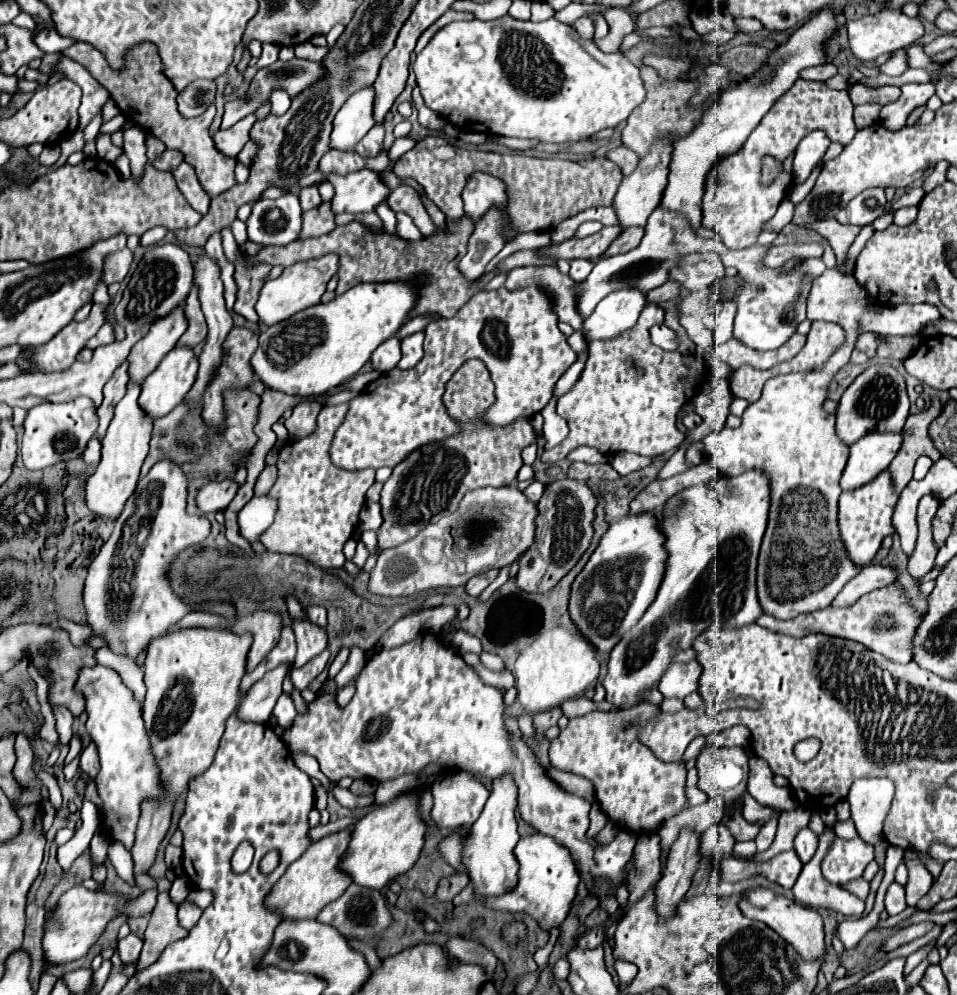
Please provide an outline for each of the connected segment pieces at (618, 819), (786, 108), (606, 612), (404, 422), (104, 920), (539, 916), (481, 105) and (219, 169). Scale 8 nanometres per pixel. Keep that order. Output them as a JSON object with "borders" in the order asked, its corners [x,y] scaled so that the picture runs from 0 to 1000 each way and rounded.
{"borders":[[[[677,706],[648,716],[621,714],[606,722],[598,722],[591,734],[577,744],[573,755],[577,770],[602,780],[608,776],[608,782],[621,788],[623,804],[631,818],[648,832],[665,838],[683,836],[694,824],[706,820],[717,806],[717,772],[711,766],[690,766],[679,752],[667,746],[665,732],[654,734],[654,720],[656,724],[673,728],[688,716],[690,712]]],[[[834,80],[815,101],[813,105],[809,105],[809,109],[798,117],[798,121],[794,123],[794,127],[782,137],[780,145],[767,153],[767,157],[757,157],[754,165],[748,165],[748,169],[744,169],[738,177],[738,195],[734,197],[734,227],[740,231],[746,231],[748,235],[752,235],[754,243],[759,249],[771,251],[771,249],[782,249],[786,245],[790,245],[792,235],[796,233],[796,227],[811,215],[813,205],[819,201],[823,189],[828,187],[828,175],[817,171],[805,185],[796,183],[796,159],[798,157],[807,157],[811,159],[815,165],[819,165],[819,161],[830,155],[834,143],[846,135],[848,131],[861,131],[865,135],[865,139],[869,143],[876,143],[880,147],[886,147],[890,143],[897,130],[890,119],[890,103],[886,92],[882,90],[869,90],[865,88],[861,82],[844,82],[844,80]]],[[[685,515],[656,517],[637,527],[623,555],[602,579],[596,597],[596,619],[625,655],[635,657],[683,605],[688,587],[692,587],[692,575],[696,573],[694,543]]],[[[556,287],[541,289],[541,291],[525,288],[512,293],[499,293],[481,310],[479,316],[466,322],[449,324],[443,334],[447,342],[443,342],[443,360],[437,364],[437,368],[433,368],[431,372],[412,370],[405,376],[399,376],[395,382],[385,386],[380,394],[366,404],[364,418],[359,426],[353,430],[347,444],[347,452],[345,452],[347,464],[353,470],[362,470],[362,472],[399,470],[399,468],[412,470],[431,452],[443,446],[449,446],[454,442],[462,442],[476,436],[479,426],[466,416],[466,410],[462,406],[462,396],[470,378],[491,360],[504,362],[510,374],[516,376],[518,404],[508,414],[508,424],[514,428],[529,428],[543,418],[554,420],[562,416],[577,400],[579,388],[585,382],[585,378],[604,360],[600,352],[594,348],[591,338],[583,332],[583,320],[579,318],[579,308],[575,306],[575,297],[571,297],[566,289],[556,289]]],[[[77,890],[71,896],[67,896],[59,909],[56,919],[46,927],[46,939],[44,939],[44,955],[46,955],[46,969],[69,969],[75,965],[86,963],[94,951],[104,943],[111,929],[123,919],[130,917],[136,923],[148,921],[159,917],[163,907],[163,894],[150,896],[146,903],[132,907],[130,903],[115,901],[113,896],[96,896],[88,890]]],[[[556,838],[556,840],[543,842],[539,850],[539,862],[543,866],[543,878],[541,878],[543,884],[537,896],[531,896],[520,903],[510,903],[506,909],[516,915],[550,917],[568,935],[575,935],[577,931],[585,931],[591,925],[600,903],[604,901],[604,888],[606,888],[606,882],[602,878],[602,872],[598,868],[594,854],[581,848],[575,840]]],[[[533,16],[518,20],[472,22],[454,34],[447,46],[435,56],[433,74],[445,107],[466,123],[489,133],[537,137],[562,143],[604,143],[625,131],[644,129],[658,113],[673,103],[673,84],[667,66],[652,54],[631,54],[619,40],[608,42],[602,30],[579,18],[571,22],[545,22]]],[[[79,42],[67,53],[79,60],[82,64],[86,64],[96,74],[96,78],[100,78],[115,92],[117,101],[123,105],[125,113],[134,121],[144,125],[148,131],[165,137],[165,141],[169,141],[173,149],[188,151],[192,155],[192,161],[199,163],[199,167],[205,171],[205,177],[219,199],[240,191],[247,185],[247,179],[245,179],[247,161],[232,157],[232,153],[224,149],[224,143],[217,135],[217,129],[226,115],[224,107],[219,107],[207,119],[192,119],[184,109],[184,88],[173,76],[169,76],[169,72],[165,72],[167,76],[132,76],[132,72],[121,72],[119,68],[115,68],[107,52],[102,52],[98,46],[89,42]]]]}

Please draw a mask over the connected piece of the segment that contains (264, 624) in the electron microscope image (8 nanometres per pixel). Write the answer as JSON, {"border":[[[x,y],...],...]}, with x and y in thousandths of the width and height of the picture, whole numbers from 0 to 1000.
{"border":[[[268,613],[263,617],[251,619],[245,625],[242,633],[249,637],[261,635],[265,639],[265,647],[259,655],[259,673],[263,673],[290,647],[290,639],[295,633],[295,619],[288,613]]]}

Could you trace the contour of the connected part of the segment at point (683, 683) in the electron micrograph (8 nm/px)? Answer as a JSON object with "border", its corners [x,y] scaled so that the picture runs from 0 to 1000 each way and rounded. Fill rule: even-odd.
{"border":[[[727,663],[713,665],[713,667],[700,667],[700,671],[692,679],[694,702],[715,702],[721,695],[727,695],[731,675],[734,671]]]}

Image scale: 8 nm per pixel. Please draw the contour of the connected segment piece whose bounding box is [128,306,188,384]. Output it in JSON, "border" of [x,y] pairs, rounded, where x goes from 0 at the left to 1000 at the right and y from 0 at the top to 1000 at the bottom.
{"border":[[[186,308],[178,318],[163,322],[157,328],[157,334],[138,350],[136,364],[136,384],[148,386],[150,380],[167,366],[167,362],[184,348],[188,338],[194,334],[196,322],[192,310]]]}

